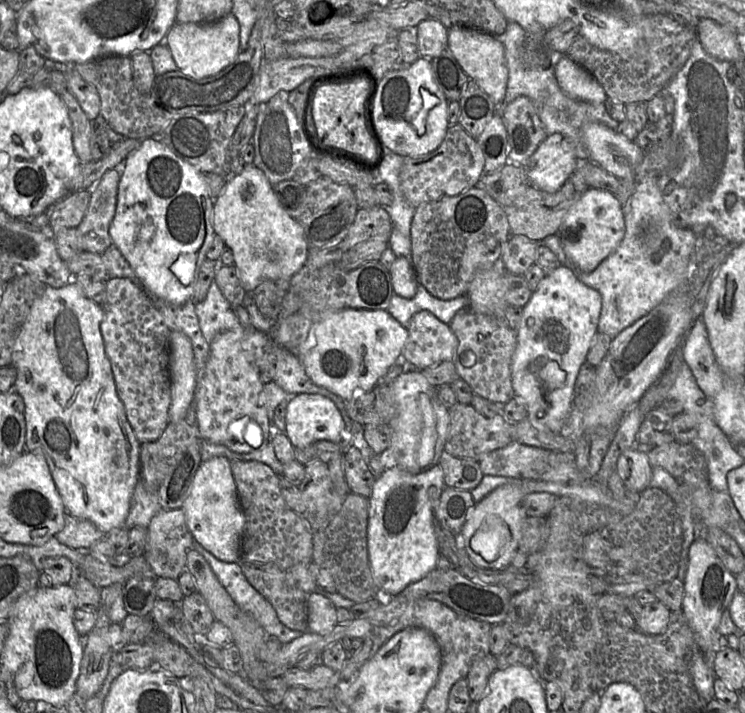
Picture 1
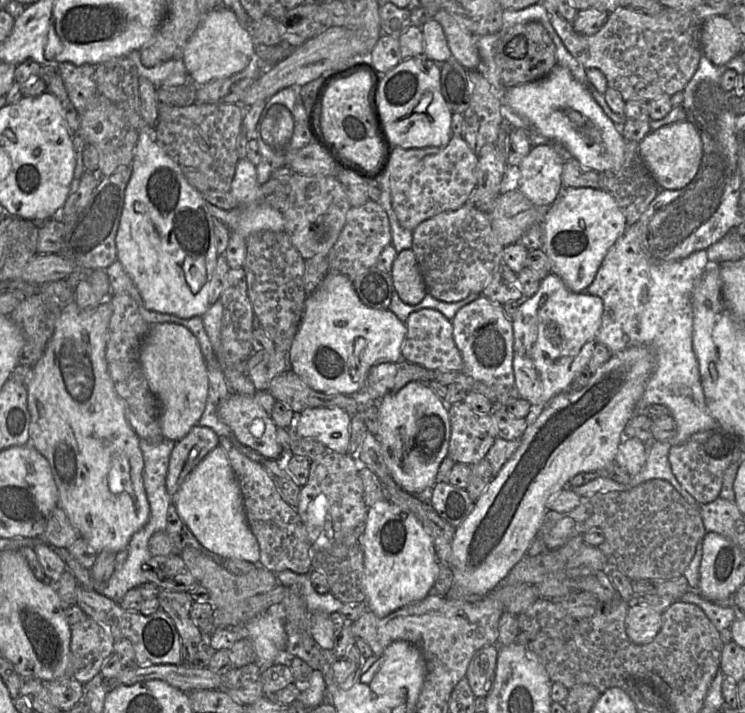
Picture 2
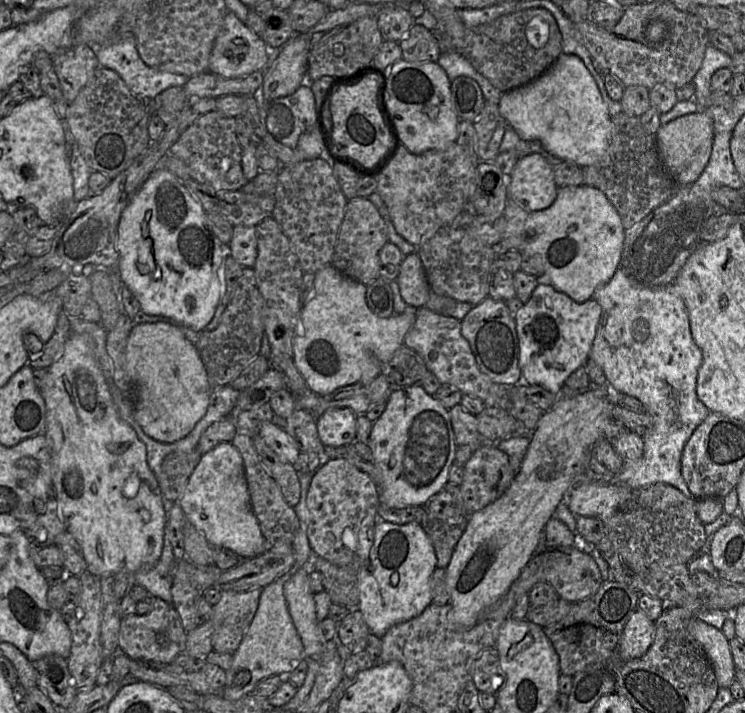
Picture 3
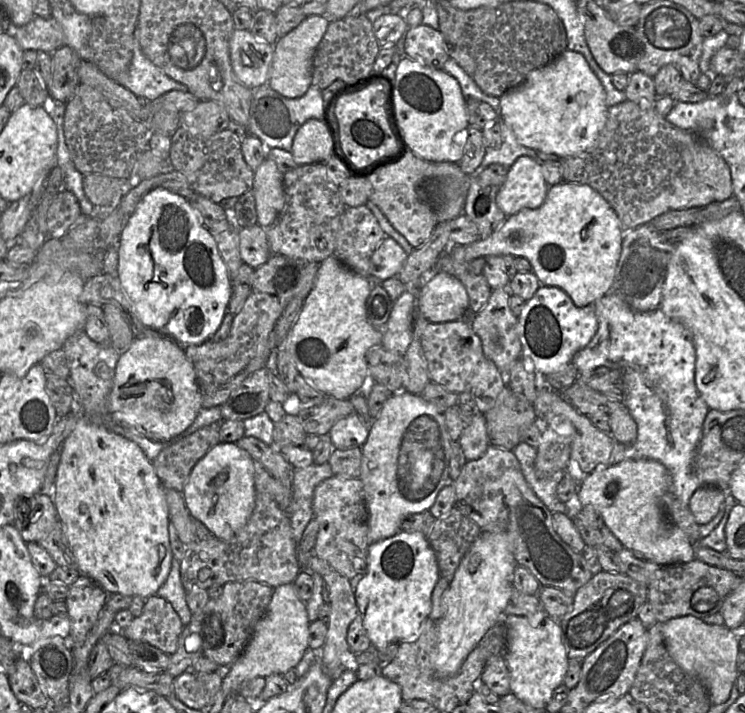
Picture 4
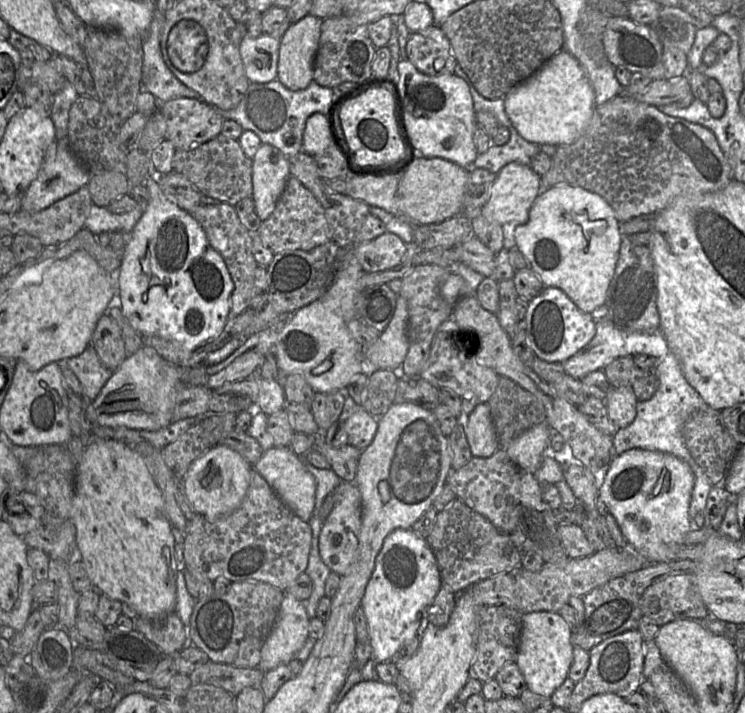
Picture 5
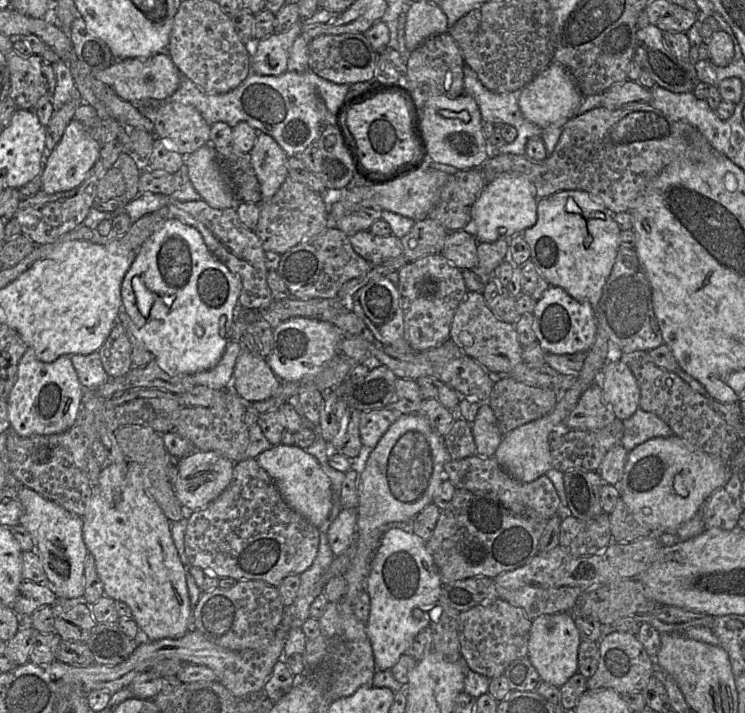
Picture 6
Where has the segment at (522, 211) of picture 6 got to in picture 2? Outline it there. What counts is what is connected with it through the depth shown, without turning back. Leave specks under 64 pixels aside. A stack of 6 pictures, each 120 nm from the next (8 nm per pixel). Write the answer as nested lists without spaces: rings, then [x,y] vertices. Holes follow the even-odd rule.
[[[549,145],[532,147],[519,164],[518,188],[534,205],[551,206],[563,191],[564,161]]]

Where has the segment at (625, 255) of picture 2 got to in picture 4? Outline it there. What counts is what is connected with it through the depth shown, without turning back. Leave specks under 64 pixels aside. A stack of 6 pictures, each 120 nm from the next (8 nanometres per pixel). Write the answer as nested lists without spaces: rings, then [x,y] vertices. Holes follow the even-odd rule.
[[[608,292],[596,300],[594,310],[598,330],[591,341],[574,355],[571,363],[580,375],[592,375],[600,366],[620,370],[624,391],[623,404],[637,425],[637,439],[633,444],[622,444],[613,439],[614,447],[608,464],[613,465],[629,459],[651,459],[660,462],[669,473],[669,491],[687,505],[694,492],[702,487],[693,469],[693,458],[705,417],[710,410],[695,385],[696,349],[693,336],[683,324],[670,319],[660,308],[646,312],[634,310],[616,293]]]

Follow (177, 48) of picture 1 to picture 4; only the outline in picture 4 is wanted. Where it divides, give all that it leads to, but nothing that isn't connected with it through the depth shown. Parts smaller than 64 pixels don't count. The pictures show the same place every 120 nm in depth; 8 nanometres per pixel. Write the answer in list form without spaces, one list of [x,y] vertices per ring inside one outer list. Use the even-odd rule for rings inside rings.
[[[234,29],[229,53],[232,70],[238,80],[252,89],[268,81],[274,45],[257,39],[249,30]]]

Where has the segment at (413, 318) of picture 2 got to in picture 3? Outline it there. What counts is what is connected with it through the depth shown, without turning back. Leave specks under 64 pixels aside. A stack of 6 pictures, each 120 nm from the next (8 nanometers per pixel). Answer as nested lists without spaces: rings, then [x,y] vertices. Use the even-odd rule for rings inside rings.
[[[420,307],[416,311],[415,322],[406,334],[403,344],[421,356],[428,370],[437,377],[442,385],[454,386],[462,394],[479,398],[486,407],[505,409],[513,419],[513,436],[530,437],[531,431],[526,428],[522,421],[514,418],[510,413],[508,389],[512,385],[496,383],[481,372],[469,342],[461,334],[461,320]]]

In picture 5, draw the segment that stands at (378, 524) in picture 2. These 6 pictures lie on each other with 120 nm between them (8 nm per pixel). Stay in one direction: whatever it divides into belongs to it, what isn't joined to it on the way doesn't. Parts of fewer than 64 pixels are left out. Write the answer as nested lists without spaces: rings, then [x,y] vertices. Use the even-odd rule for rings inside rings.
[[[395,529],[384,539],[376,559],[372,575],[367,583],[360,606],[363,608],[373,657],[378,662],[390,661],[398,649],[417,635],[428,609],[441,588],[437,560],[426,538],[412,529]]]

